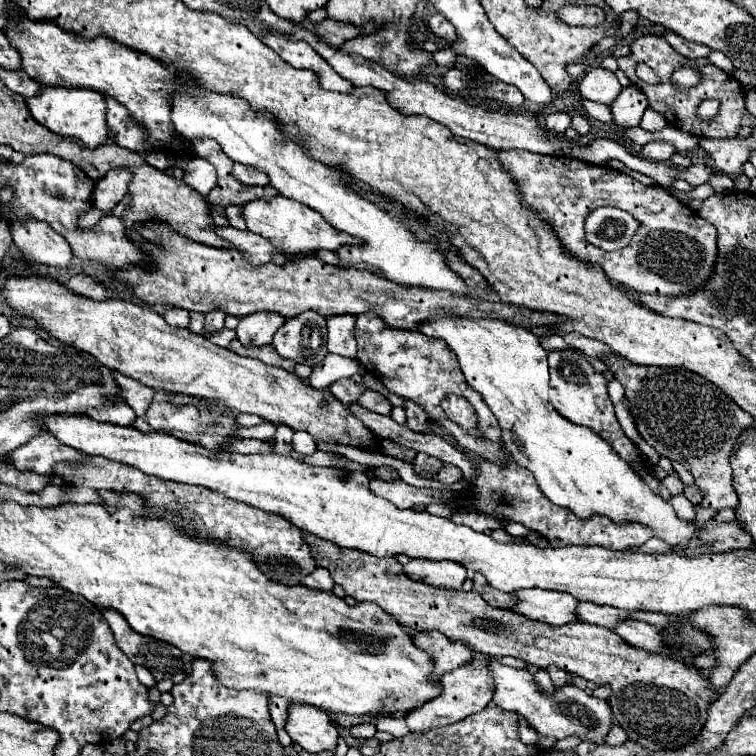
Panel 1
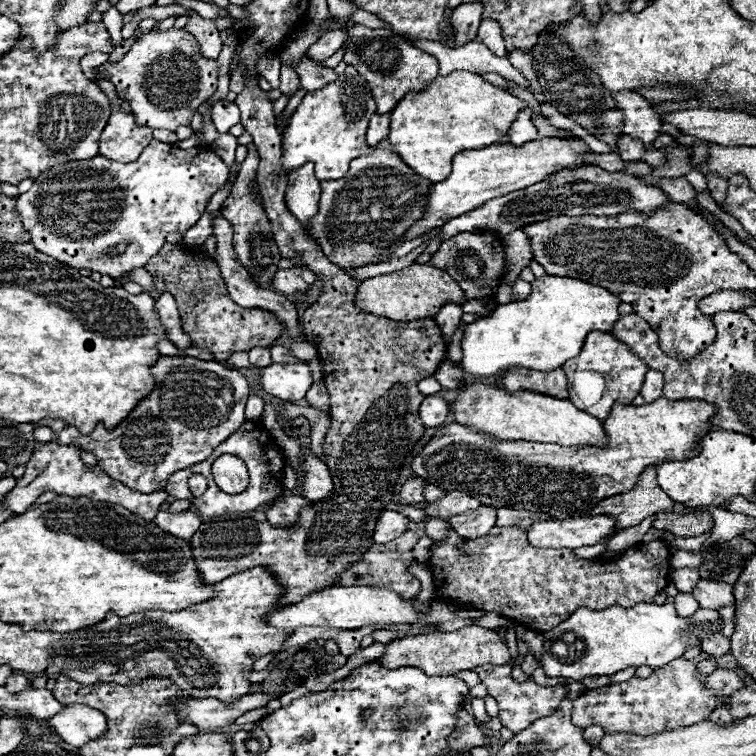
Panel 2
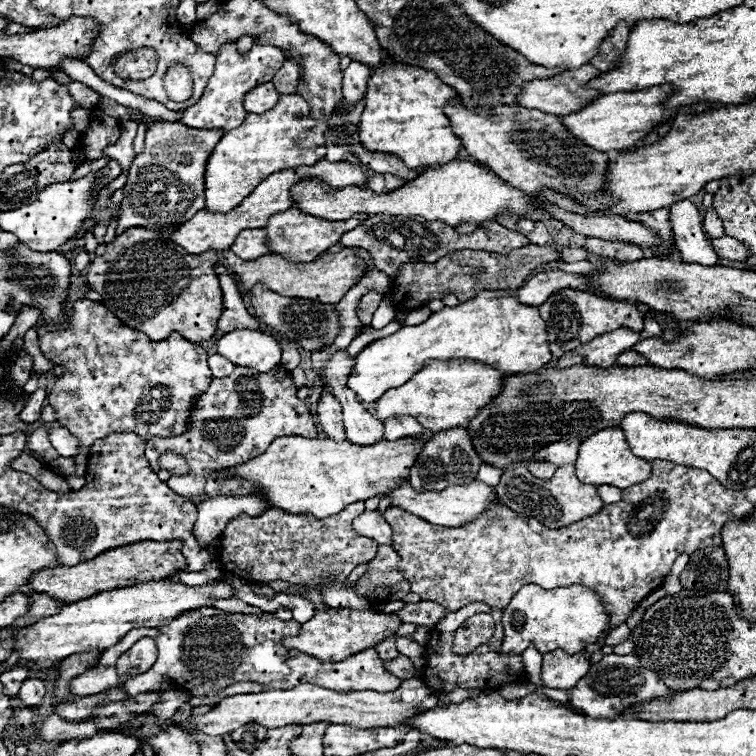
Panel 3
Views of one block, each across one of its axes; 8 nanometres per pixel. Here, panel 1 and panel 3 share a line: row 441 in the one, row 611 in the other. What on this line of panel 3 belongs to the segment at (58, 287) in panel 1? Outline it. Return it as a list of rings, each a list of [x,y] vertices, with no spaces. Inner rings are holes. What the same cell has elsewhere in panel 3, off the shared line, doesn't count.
[[[328,608],[328,610],[316,610],[316,614],[300,626],[298,636],[286,636],[280,644],[284,644],[286,648],[296,648],[300,652],[312,654],[320,660],[346,660],[348,656],[364,648],[374,648],[380,640],[392,636],[400,624],[402,624],[400,618],[374,610]]]

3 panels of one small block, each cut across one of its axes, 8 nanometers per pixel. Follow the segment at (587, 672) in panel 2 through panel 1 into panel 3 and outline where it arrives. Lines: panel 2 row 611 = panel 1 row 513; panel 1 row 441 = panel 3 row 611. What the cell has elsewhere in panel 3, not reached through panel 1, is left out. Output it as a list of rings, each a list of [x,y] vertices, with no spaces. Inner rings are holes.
[[[524,584],[502,610],[504,640],[500,644],[502,654],[522,654],[526,648],[536,648],[538,652],[552,652],[556,648],[576,654],[608,628],[608,614],[602,608],[600,598],[592,588],[586,586],[562,586],[544,590],[538,584]]]

